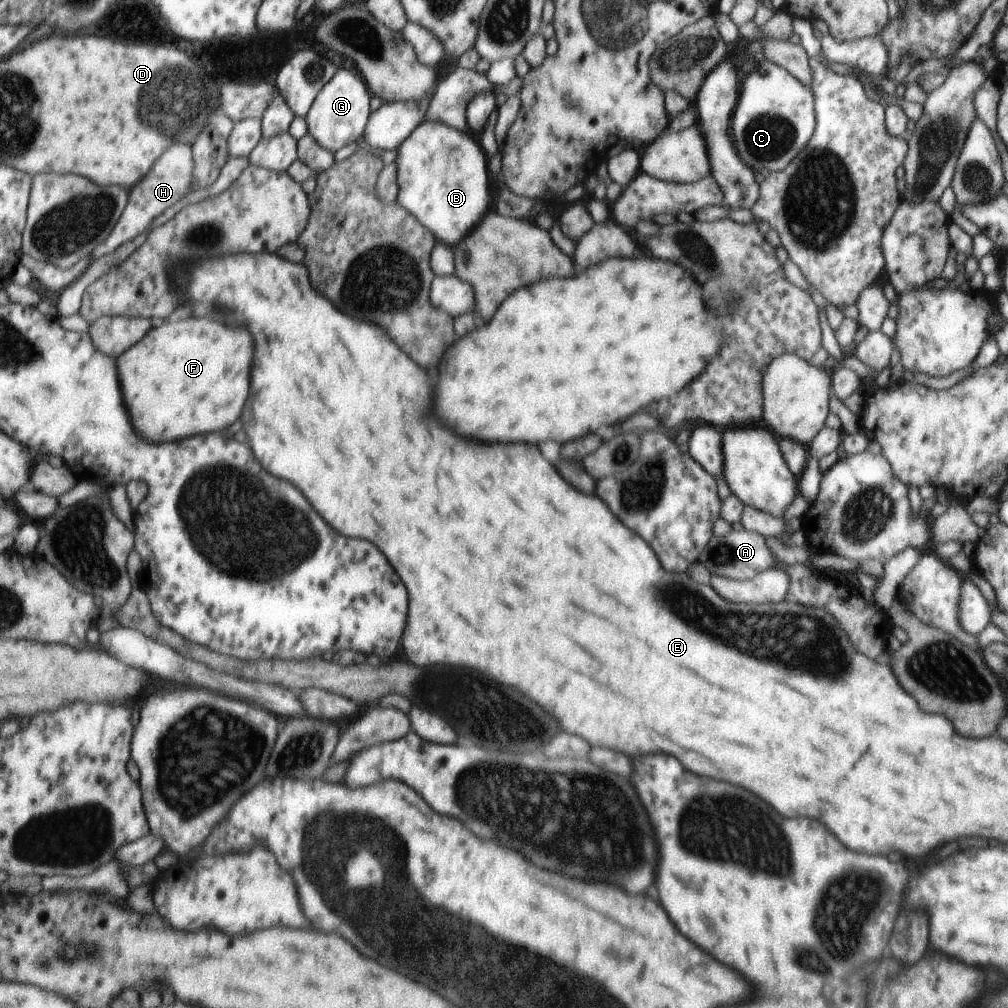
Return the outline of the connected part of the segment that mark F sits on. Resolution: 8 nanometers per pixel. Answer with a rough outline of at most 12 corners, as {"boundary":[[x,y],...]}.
{"boundary":[[166,322],[120,358],[148,440],[226,430],[252,392],[256,340]]}

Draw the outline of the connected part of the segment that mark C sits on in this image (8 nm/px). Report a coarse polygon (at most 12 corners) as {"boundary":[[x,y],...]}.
{"boundary":[[766,59],[743,78],[732,134],[782,171],[814,134],[814,95]]}

